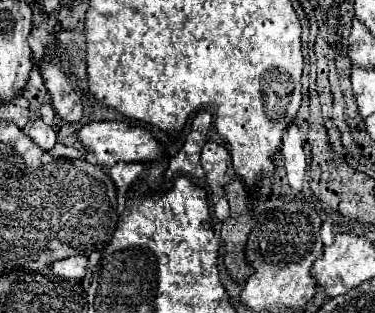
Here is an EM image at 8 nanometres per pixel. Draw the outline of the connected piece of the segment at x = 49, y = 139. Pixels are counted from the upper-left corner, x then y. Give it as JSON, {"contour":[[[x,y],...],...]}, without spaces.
{"contour":[[[35,119],[33,125],[27,129],[27,135],[41,147],[41,149],[51,149],[57,143],[57,133],[51,125],[43,123],[41,119]]]}

